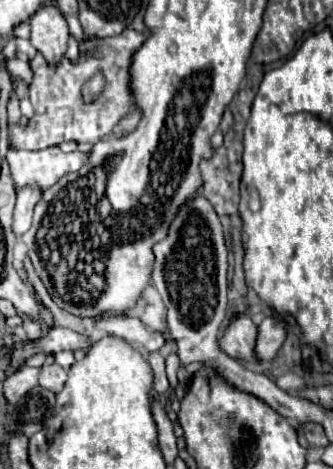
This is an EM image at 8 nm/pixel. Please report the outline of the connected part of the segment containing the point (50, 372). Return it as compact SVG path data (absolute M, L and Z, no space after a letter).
M43 365L41 367L41 375L39 375L39 385L47 387L49 391L53 391L55 395L63 389L67 381L67 371L59 365Z

